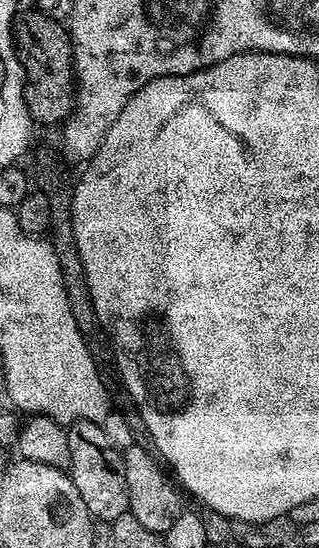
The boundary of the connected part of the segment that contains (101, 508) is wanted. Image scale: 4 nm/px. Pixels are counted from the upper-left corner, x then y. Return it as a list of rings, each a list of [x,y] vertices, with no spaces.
[[[78,420],[67,427],[67,432],[70,440],[70,477],[88,513],[96,522],[107,523],[129,513],[124,455],[110,444],[110,440],[106,440],[103,425],[90,420]]]

